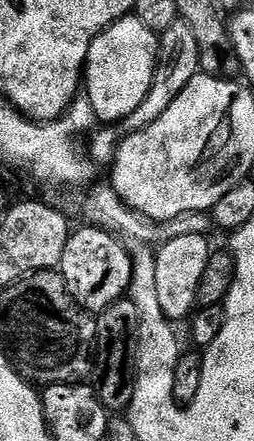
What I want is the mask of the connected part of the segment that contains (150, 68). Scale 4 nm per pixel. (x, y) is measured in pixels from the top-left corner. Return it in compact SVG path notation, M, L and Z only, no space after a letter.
M137 16L113 22L90 45L84 71L84 97L92 104L95 119L102 124L121 124L152 88L158 63L159 35L153 34Z

